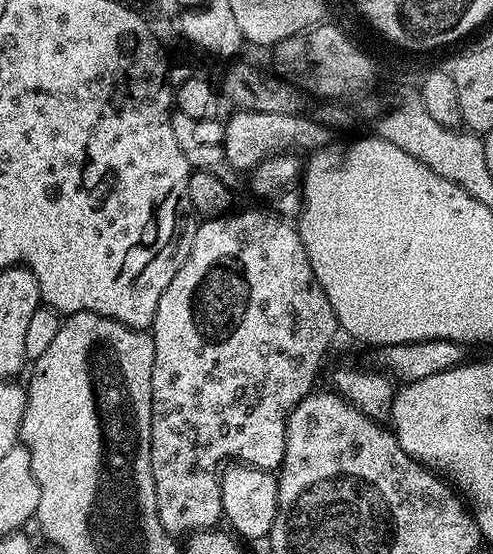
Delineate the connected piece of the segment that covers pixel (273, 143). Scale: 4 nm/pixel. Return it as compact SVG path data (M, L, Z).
M241 109L233 112L233 114L229 121L225 120L223 122L224 150L226 151L226 159L237 171L243 171L243 169L251 171L273 155L287 154L289 151L300 151L296 149L308 149L307 151L322 149L330 141L329 129L318 124L311 116L304 117L305 115L300 113L267 113L266 111L250 111L249 109Z

